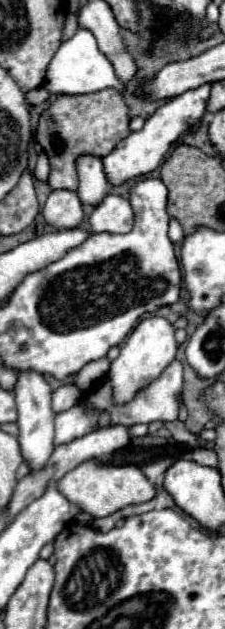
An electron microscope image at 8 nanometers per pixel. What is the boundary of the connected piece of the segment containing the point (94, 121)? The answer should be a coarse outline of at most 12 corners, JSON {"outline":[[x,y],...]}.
{"outline":[[120,91],[56,95],[36,141],[50,189],[78,189],[76,161],[130,129]]}

